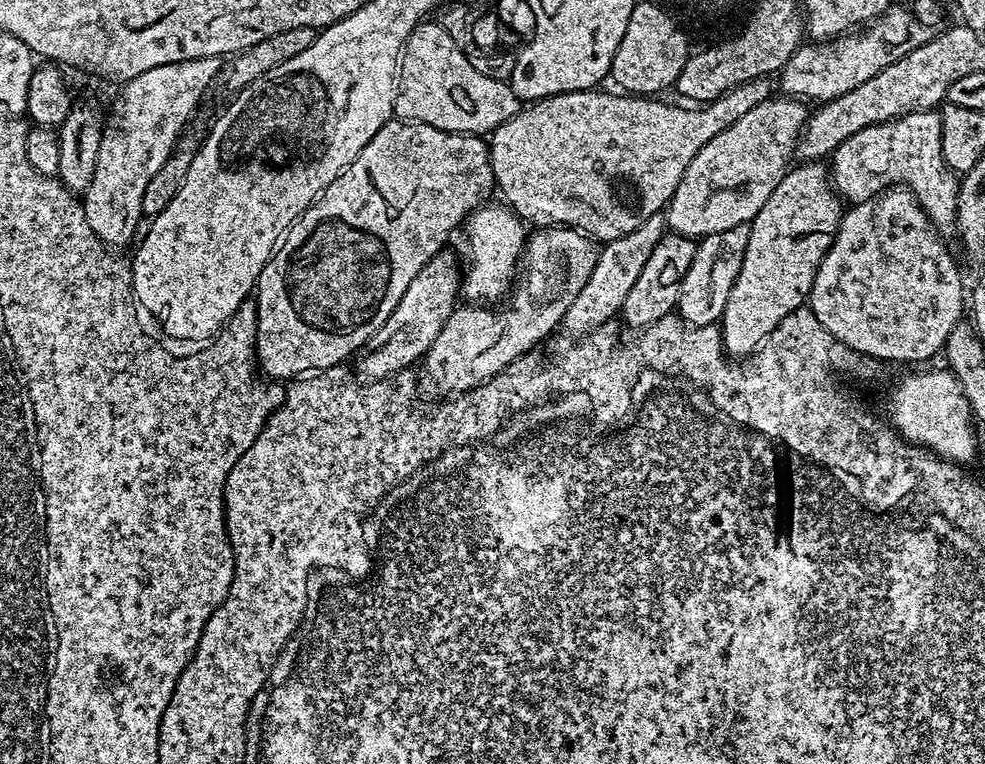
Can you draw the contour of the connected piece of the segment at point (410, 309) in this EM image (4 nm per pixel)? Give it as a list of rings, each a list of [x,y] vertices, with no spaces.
[[[451,250],[439,252],[433,260],[426,262],[422,270],[406,286],[406,294],[394,306],[390,318],[377,332],[372,335],[370,348],[373,352],[365,358],[364,364],[368,367],[369,377],[387,378],[411,369],[412,363],[423,361],[427,356],[434,338],[446,326],[450,314],[458,306],[458,297],[462,292],[462,272],[458,267],[456,269],[456,256]]]

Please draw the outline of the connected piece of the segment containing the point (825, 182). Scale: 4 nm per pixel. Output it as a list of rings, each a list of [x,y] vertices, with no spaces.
[[[800,162],[789,167],[784,173],[778,186],[774,186],[774,194],[766,198],[766,206],[762,206],[762,210],[758,210],[758,214],[752,220],[750,242],[746,242],[746,258],[742,258],[742,270],[738,270],[738,278],[726,302],[726,310],[722,317],[722,339],[725,353],[729,357],[751,356],[779,326],[782,318],[789,316],[794,309],[807,301],[814,282],[814,274],[818,274],[818,266],[836,237],[845,211],[841,197],[832,187],[829,169],[823,163]]]

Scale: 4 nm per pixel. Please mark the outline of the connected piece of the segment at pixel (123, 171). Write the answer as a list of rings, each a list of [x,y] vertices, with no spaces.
[[[219,56],[170,62],[138,74],[138,78],[121,87],[124,89],[120,92],[120,132],[108,127],[101,131],[94,174],[82,194],[86,222],[109,249],[133,243],[132,235],[142,221],[142,193],[185,131],[184,116],[191,114],[221,71]]]

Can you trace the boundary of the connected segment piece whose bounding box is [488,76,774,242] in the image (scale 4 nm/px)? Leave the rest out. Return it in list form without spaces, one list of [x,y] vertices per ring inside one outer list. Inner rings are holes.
[[[759,76],[742,82],[742,86],[734,86],[734,90],[722,94],[716,100],[699,106],[684,106],[688,108],[679,108],[676,104],[667,104],[660,100],[664,98],[600,91],[563,92],[529,103],[521,107],[514,118],[502,122],[502,126],[498,126],[490,134],[488,153],[496,188],[504,195],[503,203],[525,225],[535,226],[537,229],[551,228],[553,225],[575,228],[577,232],[583,232],[597,242],[622,238],[638,227],[641,217],[631,216],[627,206],[616,197],[616,180],[629,180],[636,187],[644,216],[663,213],[678,182],[682,182],[682,174],[686,174],[686,166],[690,166],[698,150],[702,150],[702,146],[706,146],[710,138],[734,126],[738,118],[750,114],[754,106],[773,99],[774,80],[772,76]]]

